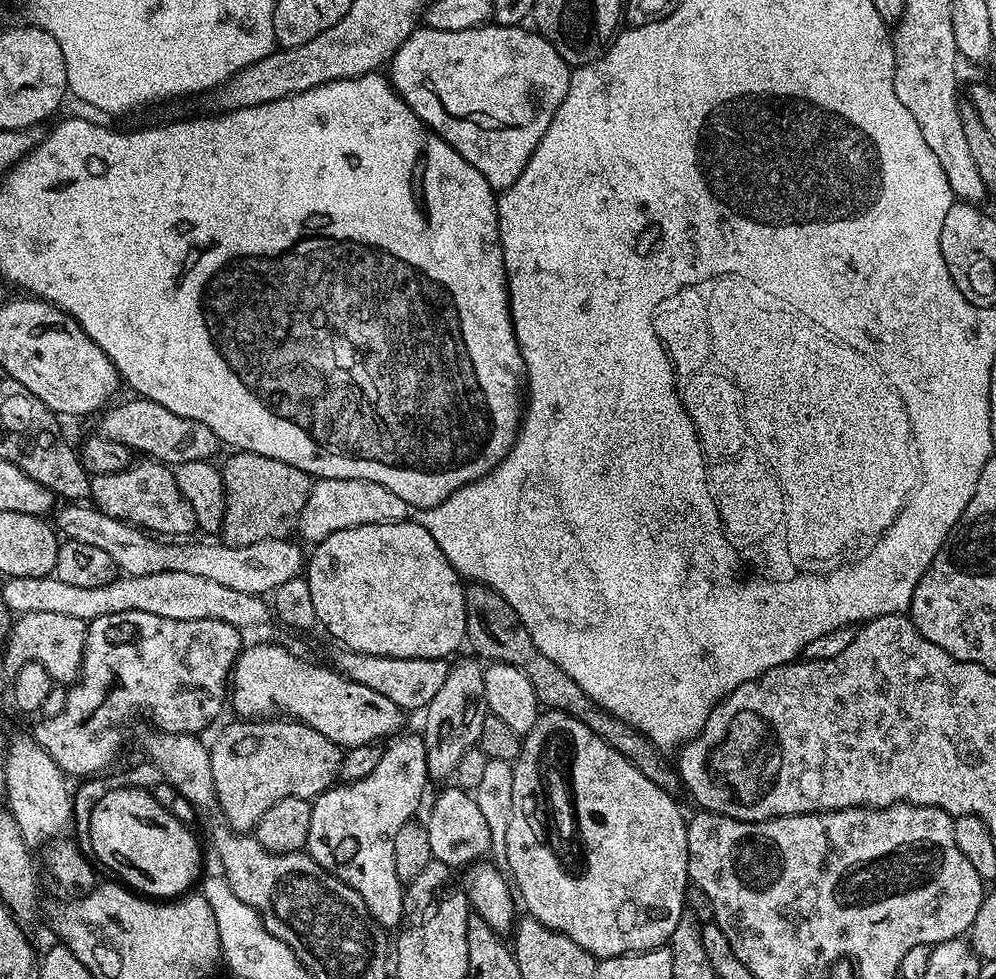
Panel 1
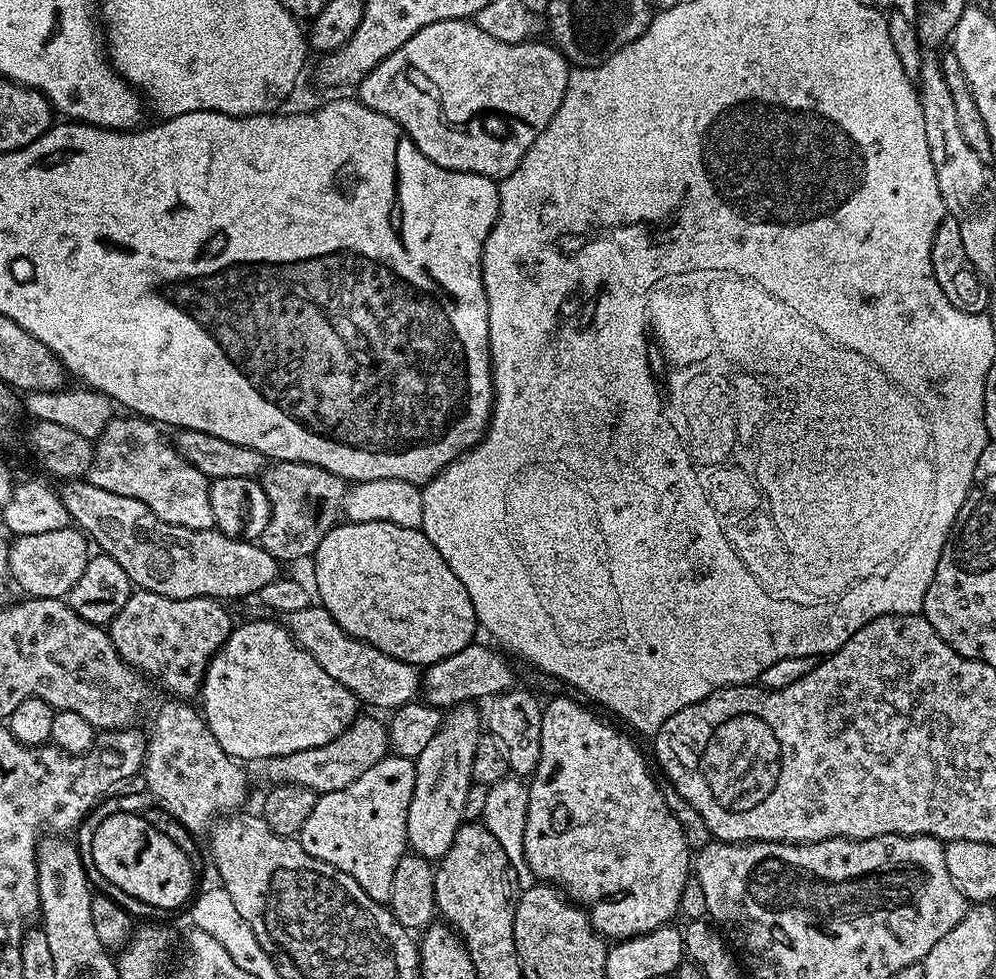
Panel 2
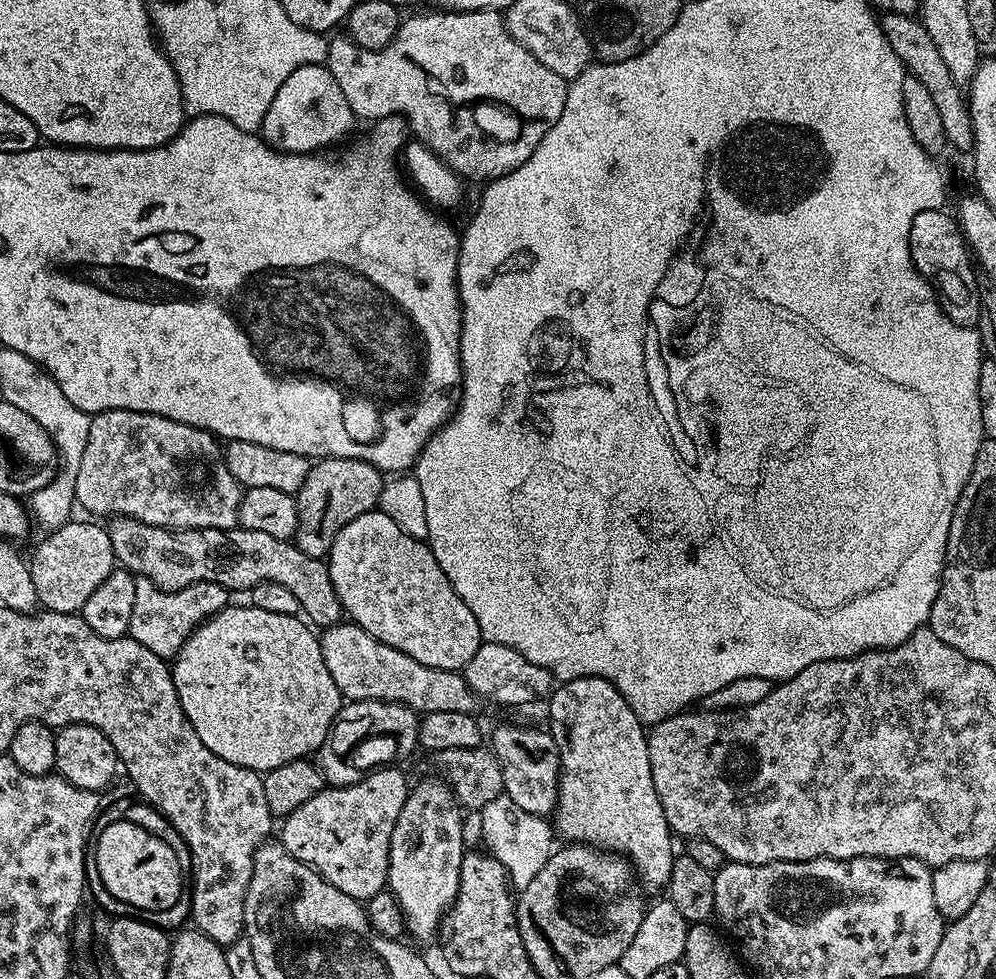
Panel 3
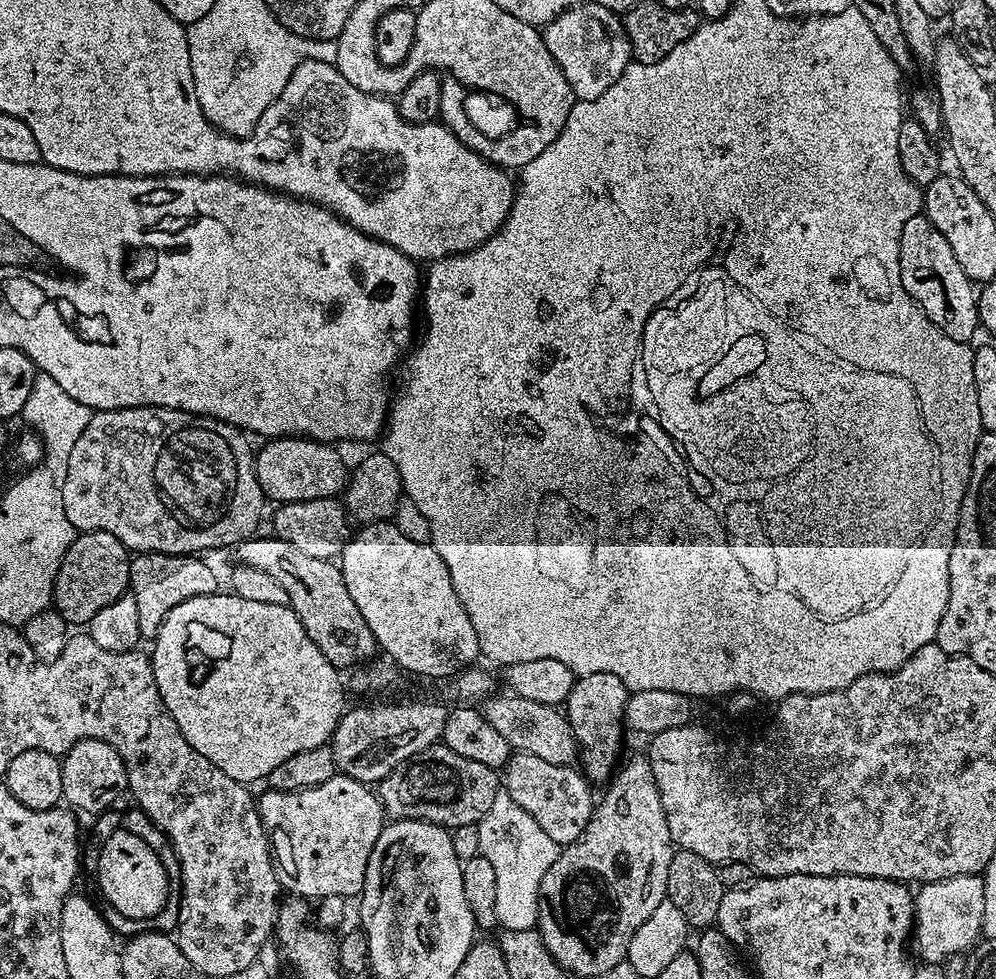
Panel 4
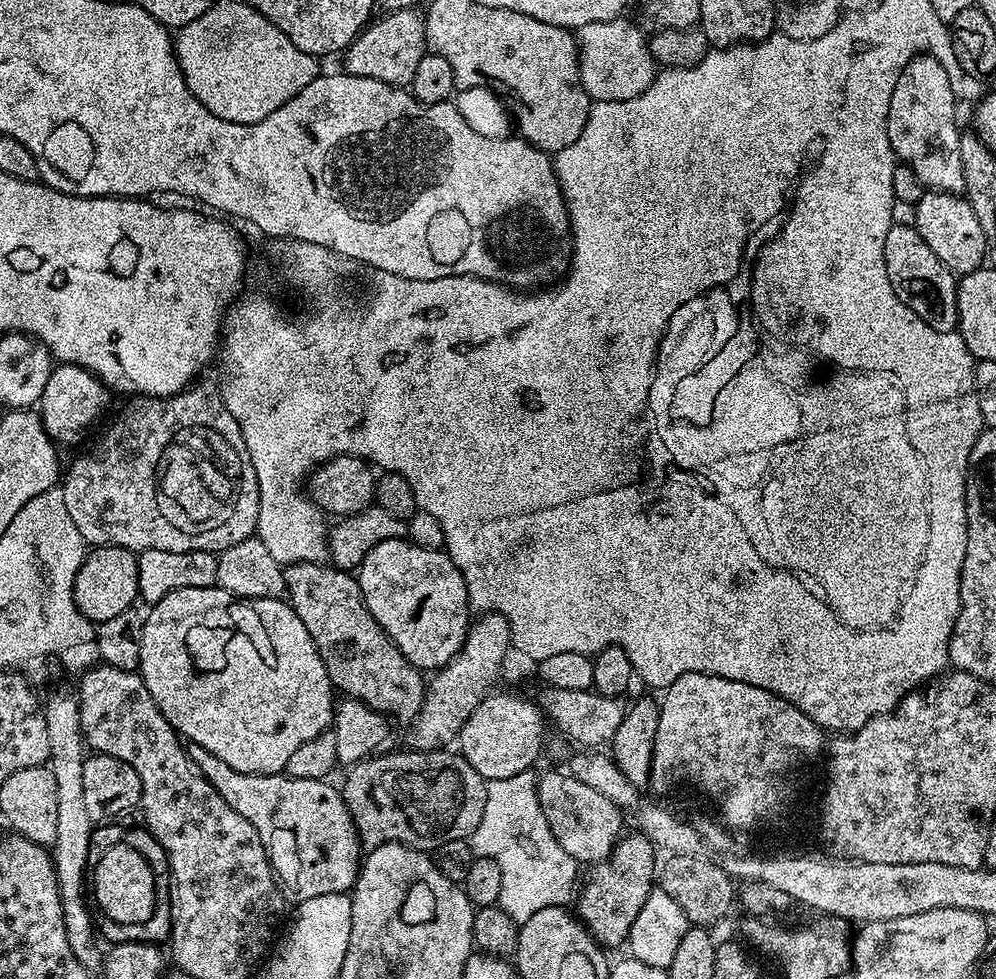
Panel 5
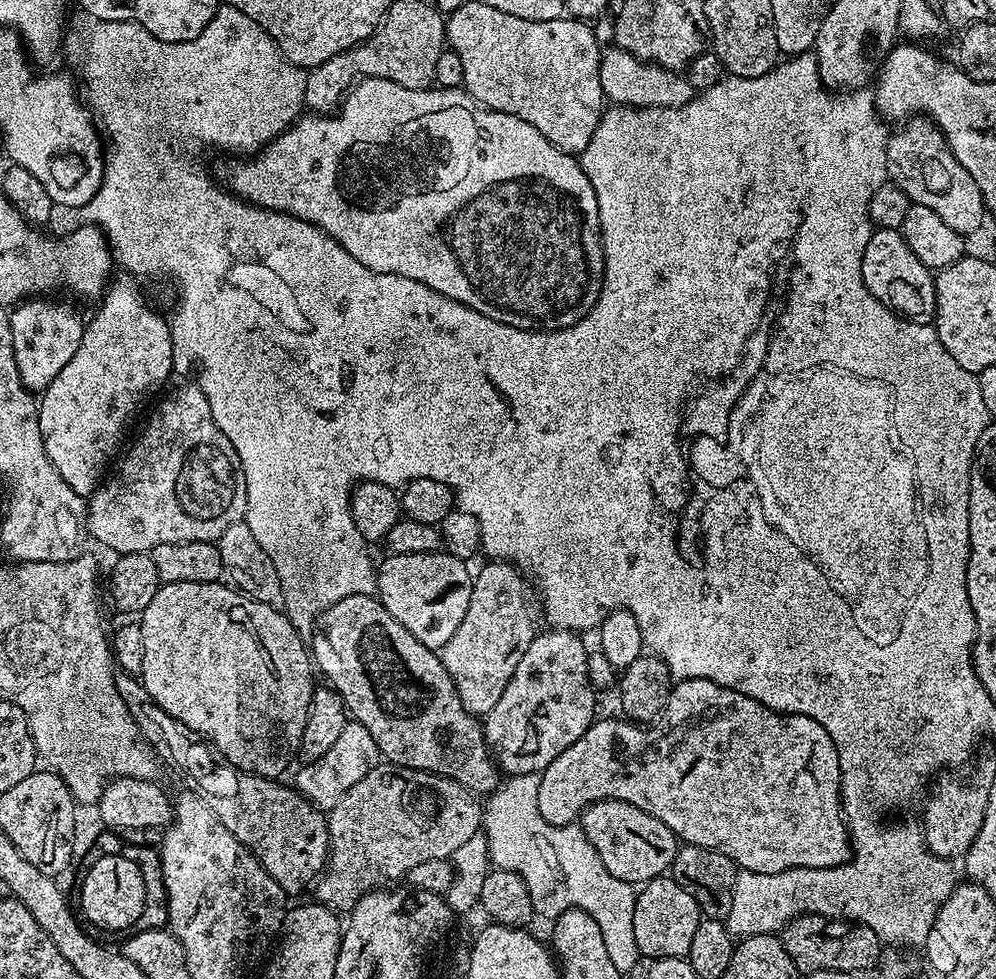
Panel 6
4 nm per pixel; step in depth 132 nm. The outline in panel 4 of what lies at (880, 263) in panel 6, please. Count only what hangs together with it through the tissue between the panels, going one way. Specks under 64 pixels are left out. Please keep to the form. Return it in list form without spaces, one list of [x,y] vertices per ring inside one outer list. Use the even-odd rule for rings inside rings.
[[[924,214],[912,216],[906,226],[902,226],[902,238],[898,246],[902,286],[916,305],[926,313],[930,322],[954,338],[954,342],[968,344],[971,336],[980,328],[980,297],[974,281],[962,270],[950,242],[930,222]]]

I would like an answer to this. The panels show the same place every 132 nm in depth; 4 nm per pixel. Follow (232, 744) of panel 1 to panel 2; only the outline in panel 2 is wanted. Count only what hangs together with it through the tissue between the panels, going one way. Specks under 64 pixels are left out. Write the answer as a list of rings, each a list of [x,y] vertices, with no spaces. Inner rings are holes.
[[[360,714],[352,721],[352,727],[338,734],[334,742],[326,746],[314,746],[310,750],[298,750],[298,754],[272,756],[263,768],[265,774],[272,779],[273,785],[297,784],[306,786],[317,794],[323,794],[350,786],[354,778],[362,778],[362,774],[370,770],[370,766],[382,762],[389,752],[388,729],[385,721]]]

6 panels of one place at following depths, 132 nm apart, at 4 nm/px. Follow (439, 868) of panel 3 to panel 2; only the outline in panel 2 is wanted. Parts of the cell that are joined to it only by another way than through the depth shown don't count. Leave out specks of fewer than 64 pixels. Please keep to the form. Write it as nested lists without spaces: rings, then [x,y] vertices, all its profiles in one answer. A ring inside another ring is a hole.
[[[467,703],[447,709],[438,734],[434,734],[426,750],[415,759],[414,798],[410,798],[408,811],[408,848],[431,862],[439,861],[446,850],[450,850],[454,834],[458,834],[461,824],[465,823],[463,806],[467,791],[474,783],[474,750],[478,750],[482,735],[481,713],[479,716],[472,708],[475,707]]]

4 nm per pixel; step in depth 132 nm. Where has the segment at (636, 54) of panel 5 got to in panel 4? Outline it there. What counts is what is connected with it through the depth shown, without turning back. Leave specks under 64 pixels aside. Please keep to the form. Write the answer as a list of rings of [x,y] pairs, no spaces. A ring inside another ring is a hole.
[[[581,2],[566,9],[543,25],[542,35],[546,50],[550,50],[562,74],[566,74],[566,82],[570,82],[570,90],[576,100],[593,100],[598,98],[598,94],[606,94],[606,90],[610,90],[610,86],[622,78],[634,60],[623,19],[598,2]]]

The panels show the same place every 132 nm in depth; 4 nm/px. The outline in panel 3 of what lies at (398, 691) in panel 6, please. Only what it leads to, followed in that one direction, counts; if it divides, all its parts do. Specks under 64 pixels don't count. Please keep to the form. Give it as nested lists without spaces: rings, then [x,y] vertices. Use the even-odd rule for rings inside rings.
[[[129,516],[115,517],[107,530],[117,565],[141,580],[149,580],[155,588],[177,592],[205,580],[218,582],[218,586],[229,590],[251,590],[262,582],[282,582],[282,586],[298,598],[300,612],[313,625],[341,623],[342,609],[338,594],[334,594],[334,582],[330,582],[327,563],[321,557],[302,554],[292,540],[279,540],[271,534],[262,534],[262,530],[246,530],[239,526],[173,530],[150,526]]]

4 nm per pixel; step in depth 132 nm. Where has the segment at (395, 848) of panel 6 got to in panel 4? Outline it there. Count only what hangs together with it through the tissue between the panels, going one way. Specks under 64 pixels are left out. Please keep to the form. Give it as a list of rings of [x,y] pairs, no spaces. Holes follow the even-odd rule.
[[[442,742],[414,754],[405,764],[396,764],[392,773],[378,784],[380,805],[392,820],[429,820],[449,830],[479,824],[501,790],[502,776],[497,769],[482,766],[482,762],[474,762],[474,758],[462,758],[462,754],[454,754],[454,750]]]

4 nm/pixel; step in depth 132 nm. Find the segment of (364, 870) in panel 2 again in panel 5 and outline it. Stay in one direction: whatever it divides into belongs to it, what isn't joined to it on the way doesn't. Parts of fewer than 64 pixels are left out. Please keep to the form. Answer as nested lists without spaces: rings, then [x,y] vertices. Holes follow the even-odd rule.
[[[194,743],[187,745],[188,757],[203,776],[208,779],[210,786],[214,786],[214,790],[218,790],[218,794],[222,794],[222,798],[226,798],[226,806],[230,806],[234,810],[238,810],[238,814],[242,814],[242,818],[246,818],[246,822],[250,822],[250,826],[254,826],[254,830],[258,830],[258,838],[262,838],[262,846],[268,855],[268,861],[272,867],[272,872],[276,876],[276,883],[280,885],[280,893],[284,895],[285,901],[289,905],[295,906],[306,902],[306,898],[318,898],[318,894],[338,894],[339,892],[348,892],[352,885],[355,884],[357,876],[360,875],[360,865],[362,863],[362,845],[360,837],[356,835],[356,827],[350,818],[350,810],[346,806],[341,789],[332,785],[328,780],[307,780],[306,778],[294,778],[287,774],[277,774],[275,776],[259,776],[258,774],[246,774],[234,770],[234,766],[226,766],[226,762],[222,762],[222,758],[214,758],[214,754],[210,754],[210,750],[206,750],[202,746]]]

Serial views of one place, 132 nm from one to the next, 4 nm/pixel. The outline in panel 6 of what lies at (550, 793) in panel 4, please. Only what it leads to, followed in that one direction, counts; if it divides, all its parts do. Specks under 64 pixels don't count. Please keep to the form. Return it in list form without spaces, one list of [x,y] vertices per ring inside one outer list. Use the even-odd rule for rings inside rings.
[[[594,802],[580,813],[578,823],[590,846],[594,846],[598,858],[602,858],[602,866],[606,866],[606,870],[610,870],[614,878],[622,878],[622,882],[627,884],[643,886],[656,876],[665,875],[675,860],[678,841],[670,826],[662,826],[658,818],[650,818],[646,810],[630,806],[630,802]]]

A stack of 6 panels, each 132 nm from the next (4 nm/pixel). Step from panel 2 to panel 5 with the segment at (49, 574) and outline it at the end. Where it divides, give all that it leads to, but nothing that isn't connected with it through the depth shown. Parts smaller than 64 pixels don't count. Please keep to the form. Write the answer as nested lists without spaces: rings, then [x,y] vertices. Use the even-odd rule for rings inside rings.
[[[117,544],[96,546],[85,555],[82,566],[74,578],[72,597],[78,610],[93,625],[106,622],[106,618],[115,618],[122,610],[133,607],[137,603],[138,562],[137,553],[131,548],[120,548]]]

